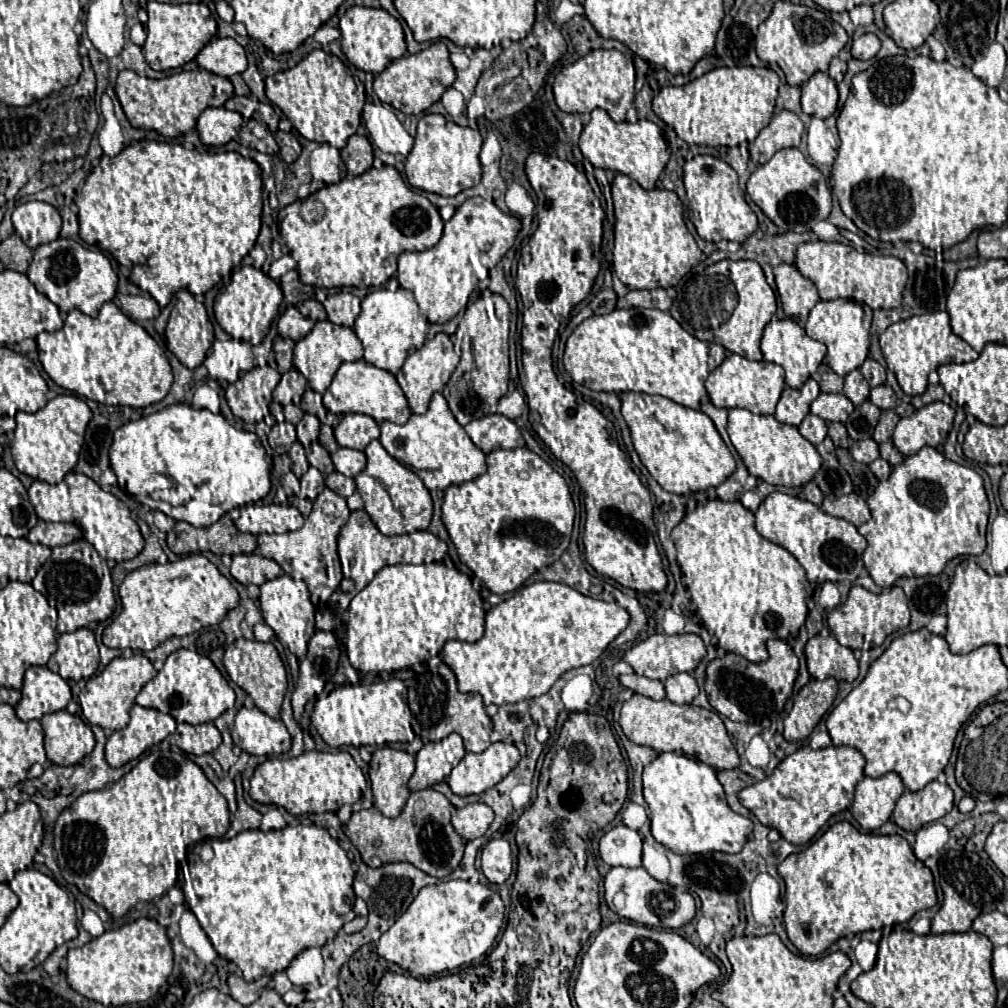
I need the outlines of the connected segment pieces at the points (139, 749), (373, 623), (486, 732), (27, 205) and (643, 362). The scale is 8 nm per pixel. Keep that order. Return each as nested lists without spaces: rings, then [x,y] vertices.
[[[134,704],[130,708],[130,722],[126,728],[116,730],[106,742],[106,762],[114,768],[140,758],[150,746],[162,742],[168,734],[176,732],[176,720],[154,708]]]
[[[443,562],[430,564],[396,564],[384,566],[374,580],[358,592],[348,608],[346,654],[350,664],[362,672],[396,672],[416,662],[426,662],[438,656],[446,640],[476,642],[484,634],[484,608],[480,593],[472,588],[466,574],[457,568],[448,568]]]
[[[440,662],[434,668],[428,668],[420,674],[416,674],[412,668],[402,672],[404,684],[408,686],[408,706],[412,710],[412,730],[422,740],[442,740],[448,734],[456,732],[464,738],[464,748],[468,752],[484,752],[490,742],[492,732],[492,720],[486,714],[486,708],[482,704],[480,694],[462,694],[456,688],[456,676],[454,672]]]
[[[24,202],[12,212],[12,222],[16,234],[28,244],[28,248],[38,248],[40,244],[52,242],[60,234],[62,218],[60,212],[48,202]]]
[[[628,308],[614,310],[606,316],[590,316],[570,334],[564,350],[566,372],[574,382],[584,384],[590,390],[660,394],[688,408],[700,408],[700,400],[706,396],[704,380],[716,366],[708,342],[688,334],[668,312],[652,308]]]

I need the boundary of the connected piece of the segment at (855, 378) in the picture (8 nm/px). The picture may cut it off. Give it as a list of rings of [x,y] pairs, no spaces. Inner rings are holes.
[[[852,370],[850,374],[844,376],[844,396],[852,400],[854,406],[860,406],[868,398],[868,392],[870,392],[870,386],[860,374],[860,370]]]

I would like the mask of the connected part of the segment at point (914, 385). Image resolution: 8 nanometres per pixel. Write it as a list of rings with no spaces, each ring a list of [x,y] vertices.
[[[930,312],[930,314],[912,316],[908,320],[890,324],[880,334],[880,346],[888,362],[888,368],[896,374],[900,388],[910,396],[924,394],[928,386],[930,370],[936,370],[940,364],[946,364],[946,362],[962,364],[978,358],[978,352],[952,332],[950,316],[946,312]]]

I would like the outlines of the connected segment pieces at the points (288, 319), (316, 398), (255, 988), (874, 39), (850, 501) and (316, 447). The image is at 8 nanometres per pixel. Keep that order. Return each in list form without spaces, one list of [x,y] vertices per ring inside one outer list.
[[[290,306],[278,320],[278,332],[282,338],[290,338],[294,342],[302,340],[314,326],[314,320],[302,316],[294,306]]]
[[[307,389],[302,396],[300,408],[309,414],[314,414],[321,424],[328,424],[328,410],[323,405],[322,395]]]
[[[230,974],[228,978],[228,986],[230,986],[230,996],[234,1000],[238,1000],[242,1006],[248,1006],[252,1002],[256,1002],[262,994],[262,990],[266,988],[268,978],[260,978],[256,982],[246,982],[242,976],[238,974]]]
[[[862,34],[854,38],[852,44],[852,56],[858,60],[870,60],[872,56],[876,56],[880,50],[880,40],[876,34]]]
[[[854,492],[848,496],[840,496],[836,500],[824,498],[822,510],[828,512],[830,516],[840,516],[840,518],[852,522],[854,526],[860,526],[860,524],[870,520],[870,510],[868,510],[866,502]]]
[[[318,442],[312,444],[310,454],[308,454],[308,462],[310,462],[314,468],[318,468],[322,474],[334,472],[334,464],[332,464],[332,460],[330,460],[330,454],[328,454]]]

